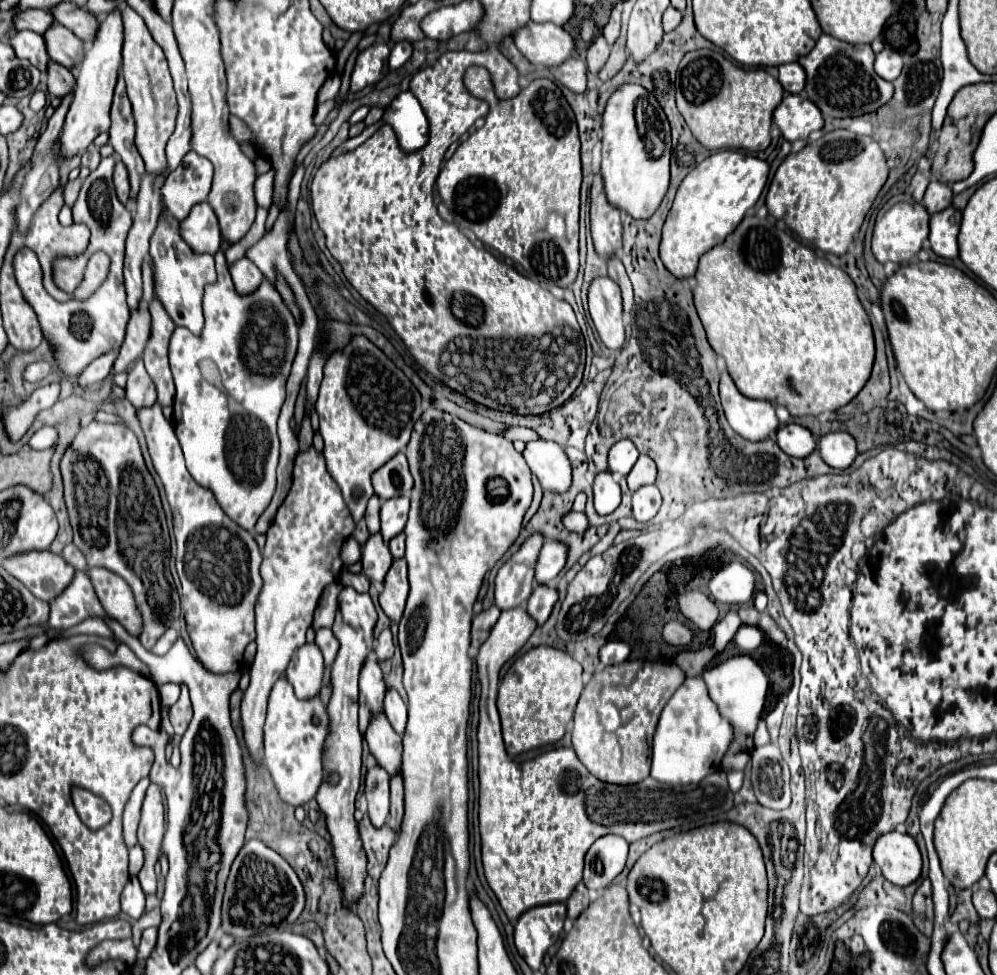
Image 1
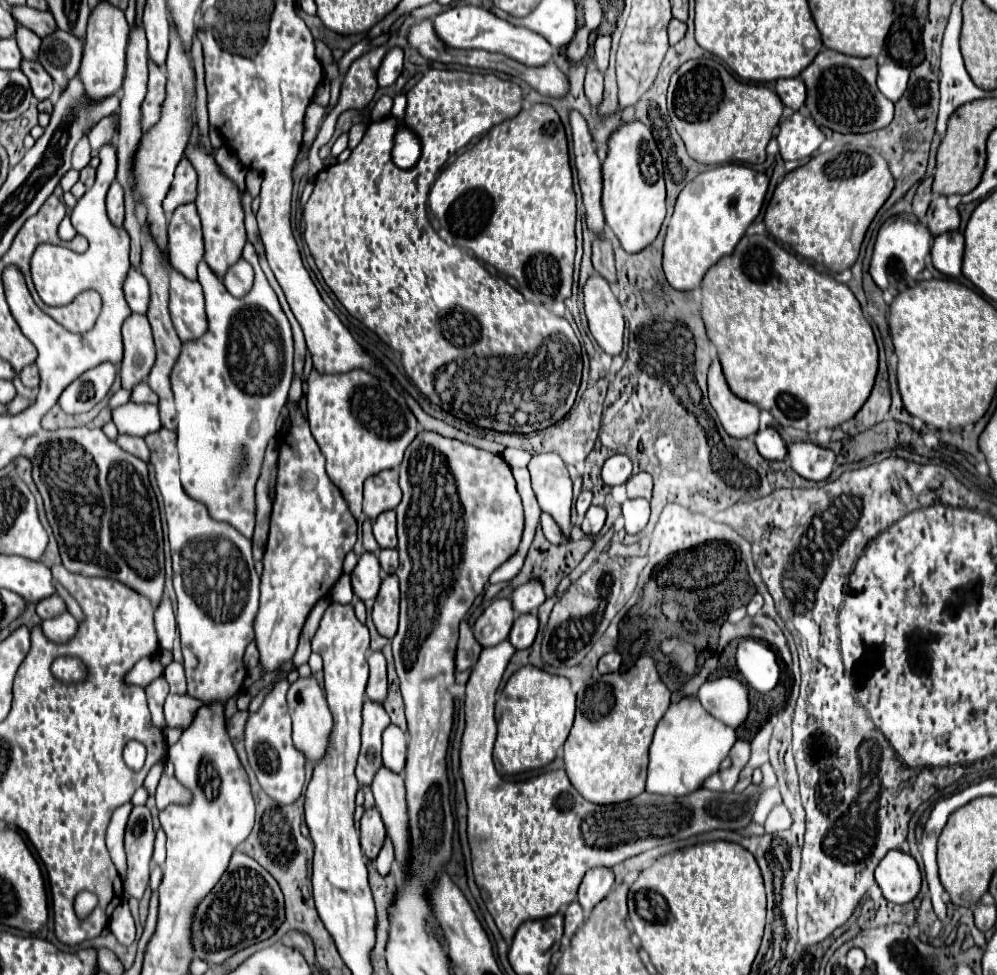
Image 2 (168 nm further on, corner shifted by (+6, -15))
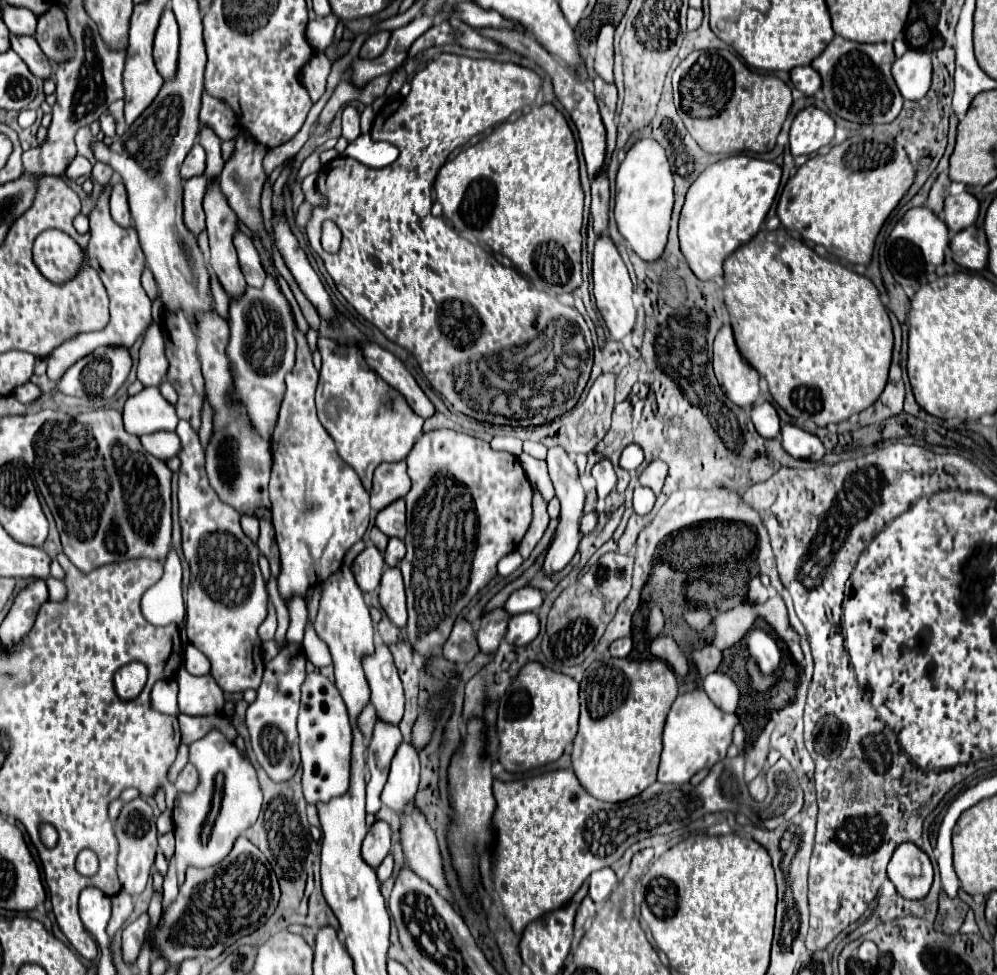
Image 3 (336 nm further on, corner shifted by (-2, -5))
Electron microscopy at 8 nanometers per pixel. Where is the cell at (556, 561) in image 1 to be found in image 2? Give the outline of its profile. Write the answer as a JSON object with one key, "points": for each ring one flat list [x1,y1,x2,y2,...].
{"points":[[529,582,523,584,519,588,515,588,513,596,511,596,511,606,517,614,529,614,535,612,541,604,545,602,545,594,543,594,543,586,539,582]]}

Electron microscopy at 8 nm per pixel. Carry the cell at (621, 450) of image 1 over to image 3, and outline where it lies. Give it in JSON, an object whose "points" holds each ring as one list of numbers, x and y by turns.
{"points":[[629,444,629,446,623,448,621,458,619,458,619,466,623,470,637,470,641,462,643,462,643,450,641,450,641,446]]}

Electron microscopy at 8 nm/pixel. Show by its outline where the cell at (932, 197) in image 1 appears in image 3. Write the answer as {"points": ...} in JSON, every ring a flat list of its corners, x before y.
{"points":[[961,192,959,196,947,196,943,214,945,214,945,224,949,228,949,234,953,236,959,230,975,224,979,216,979,202,969,192]]}

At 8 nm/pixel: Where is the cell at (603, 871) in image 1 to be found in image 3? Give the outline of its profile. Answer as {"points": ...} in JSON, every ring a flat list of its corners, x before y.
{"points":[[611,868,597,870,589,876,589,896,595,904,605,902,615,886,617,886,617,876]]}

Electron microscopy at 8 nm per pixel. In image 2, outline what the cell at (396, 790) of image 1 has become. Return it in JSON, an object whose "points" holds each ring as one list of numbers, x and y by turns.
{"points":[[387,838,385,844,383,844,383,848,381,848,381,852,379,852,379,856,377,856,377,860,375,860,375,868,377,868,379,874,387,876,389,870,391,870,391,864,393,864,393,844]]}

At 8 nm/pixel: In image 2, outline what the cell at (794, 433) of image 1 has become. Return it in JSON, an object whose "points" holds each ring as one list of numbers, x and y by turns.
{"points":[[769,426,765,430,759,430,753,438,759,454,763,454,767,460,783,460,787,456,787,446,775,428]]}

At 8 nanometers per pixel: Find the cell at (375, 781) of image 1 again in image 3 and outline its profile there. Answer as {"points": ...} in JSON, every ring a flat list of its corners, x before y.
{"points":[[377,820,369,828,369,832,363,840,361,854,363,854,365,862,369,862,373,868,377,868,383,862,383,858,389,854,389,848,391,848,391,828,387,822]]}

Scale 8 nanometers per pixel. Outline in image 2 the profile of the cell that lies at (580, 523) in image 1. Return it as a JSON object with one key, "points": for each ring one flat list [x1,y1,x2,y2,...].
{"points":[[541,514,541,528,543,528,545,538,547,538,551,544,563,544,561,530,559,530,559,526,555,524,555,520,551,520,549,514]]}

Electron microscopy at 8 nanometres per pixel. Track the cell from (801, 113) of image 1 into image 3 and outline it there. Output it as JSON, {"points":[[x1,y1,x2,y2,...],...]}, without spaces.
{"points":[[807,106,795,116,791,124,791,132,789,132,791,154,809,156,821,150,823,146,827,146,833,140,833,136,835,136,833,118,815,106]]}

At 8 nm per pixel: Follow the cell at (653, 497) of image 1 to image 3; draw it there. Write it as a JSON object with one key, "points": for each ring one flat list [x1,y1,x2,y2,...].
{"points":[[637,486,635,492,633,492,633,510,635,514,639,516,645,516,651,512,655,504,655,494,651,488,643,488,643,486]]}

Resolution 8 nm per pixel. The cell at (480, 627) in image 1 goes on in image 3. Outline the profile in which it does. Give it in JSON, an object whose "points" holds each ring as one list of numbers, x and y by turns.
{"points":[[459,618,453,626,449,640,443,646,443,656,455,664,467,664,477,654,479,654,479,644,475,638,475,628,465,618]]}

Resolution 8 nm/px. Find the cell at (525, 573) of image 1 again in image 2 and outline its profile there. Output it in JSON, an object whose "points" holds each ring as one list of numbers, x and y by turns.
{"points":[[493,600,491,606,487,606,485,612,473,624,475,640,479,640,479,644,483,648,491,648,491,646,507,640,513,620,515,620,515,612,511,610,511,602]]}

